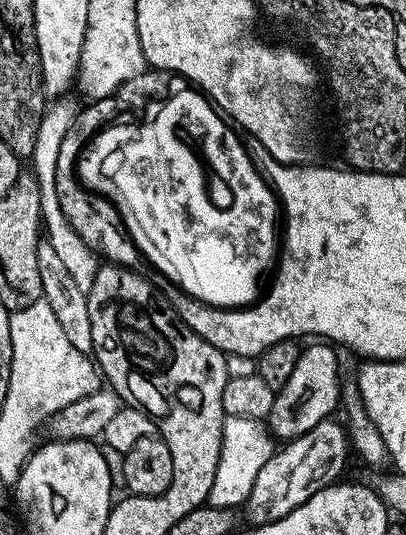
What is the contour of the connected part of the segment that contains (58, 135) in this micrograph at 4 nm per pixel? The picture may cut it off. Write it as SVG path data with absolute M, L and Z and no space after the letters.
M68 98L55 99L42 117L32 157L32 163L34 163L32 175L40 186L40 214L45 243L50 244L52 250L56 250L57 256L62 259L63 265L68 269L69 276L76 281L77 288L88 293L92 290L92 282L96 282L100 260L95 252L78 237L76 230L68 222L68 218L64 218L64 210L60 210L60 198L56 194L56 170L59 168L56 158L60 154L60 142L64 142L64 134L68 134L75 116L80 111L79 105L76 106L66 99Z

